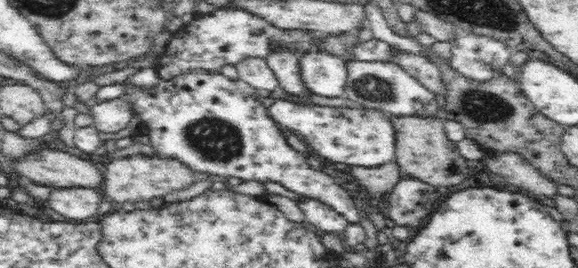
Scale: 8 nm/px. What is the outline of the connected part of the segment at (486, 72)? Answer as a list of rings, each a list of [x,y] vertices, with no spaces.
[[[459,37],[453,43],[449,65],[463,77],[487,83],[503,75],[503,67],[511,65],[509,49],[489,37]]]

